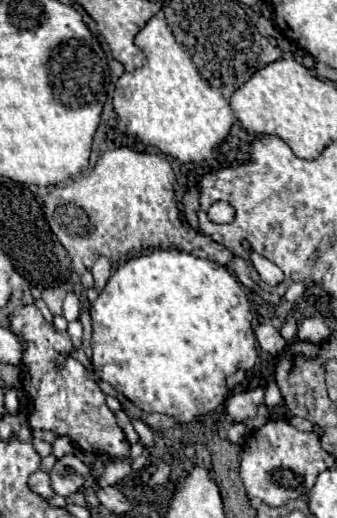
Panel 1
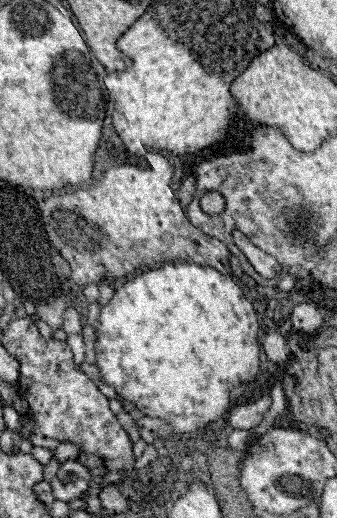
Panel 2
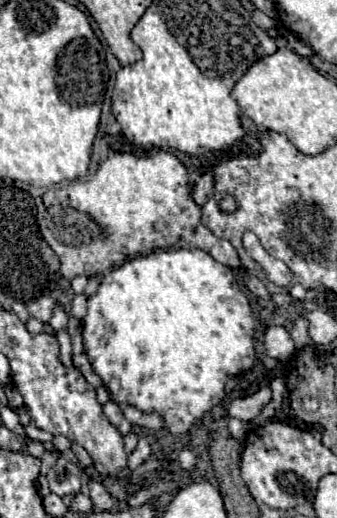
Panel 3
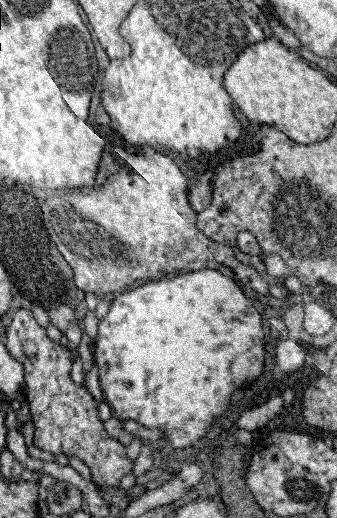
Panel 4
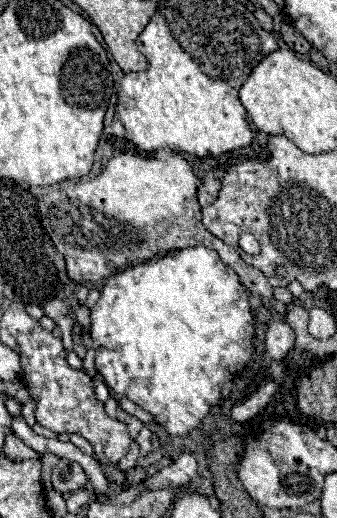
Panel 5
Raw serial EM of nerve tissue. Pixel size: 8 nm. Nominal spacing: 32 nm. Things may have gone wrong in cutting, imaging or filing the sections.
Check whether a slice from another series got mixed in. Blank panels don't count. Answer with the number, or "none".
none

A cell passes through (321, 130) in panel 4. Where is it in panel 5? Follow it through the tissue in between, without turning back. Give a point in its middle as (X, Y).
(287, 95)

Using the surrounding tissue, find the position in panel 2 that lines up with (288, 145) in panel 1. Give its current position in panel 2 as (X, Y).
(283, 136)

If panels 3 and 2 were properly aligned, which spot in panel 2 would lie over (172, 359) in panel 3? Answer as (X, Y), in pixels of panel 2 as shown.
(185, 372)

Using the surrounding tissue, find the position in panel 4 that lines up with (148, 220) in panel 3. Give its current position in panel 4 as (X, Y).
(160, 243)

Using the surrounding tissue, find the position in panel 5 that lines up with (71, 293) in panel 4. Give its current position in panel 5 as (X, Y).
(62, 284)

